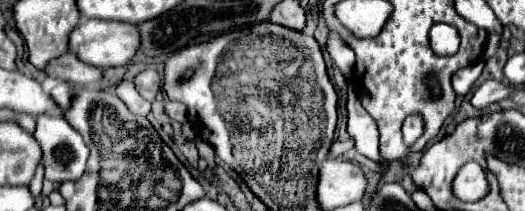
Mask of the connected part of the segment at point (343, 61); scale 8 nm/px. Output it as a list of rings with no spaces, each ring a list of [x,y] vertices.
[[[329,34],[329,42],[327,42],[327,52],[331,54],[333,62],[337,64],[337,68],[343,72],[343,76],[349,76],[355,64],[355,54],[349,46],[345,46],[341,42],[341,38],[337,34]]]

